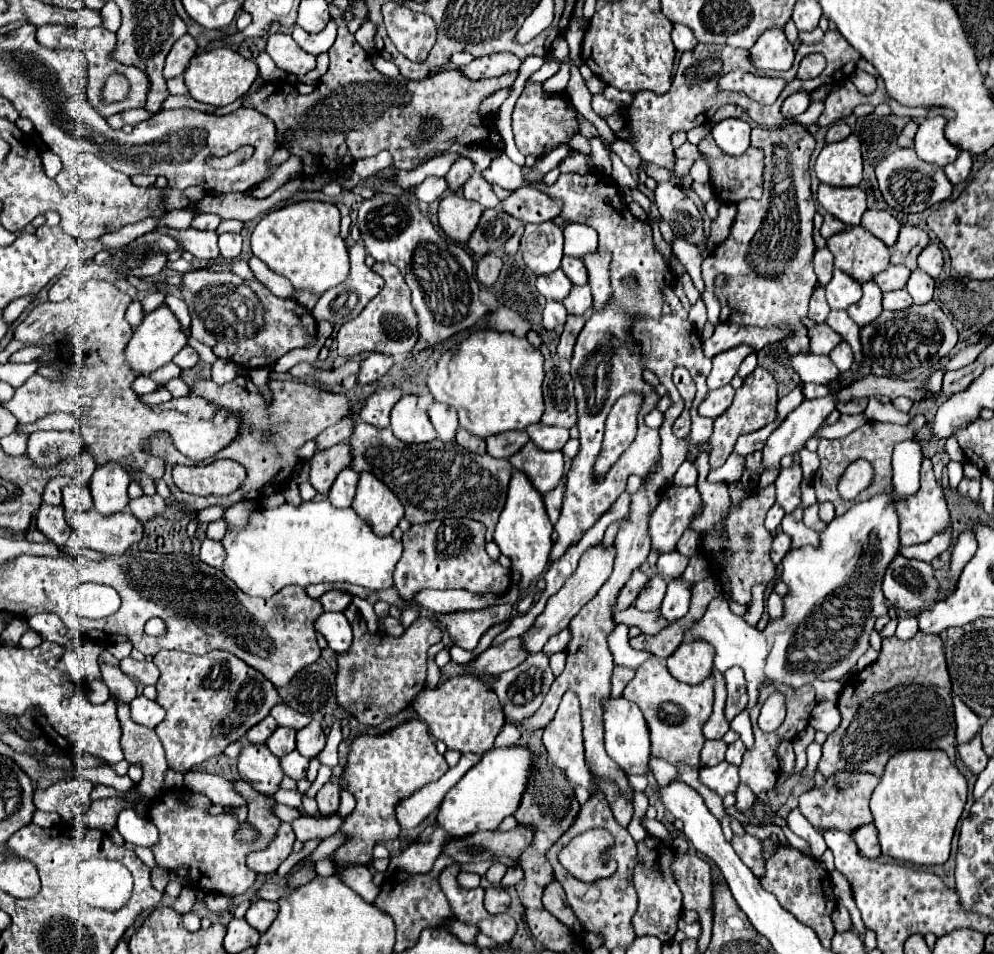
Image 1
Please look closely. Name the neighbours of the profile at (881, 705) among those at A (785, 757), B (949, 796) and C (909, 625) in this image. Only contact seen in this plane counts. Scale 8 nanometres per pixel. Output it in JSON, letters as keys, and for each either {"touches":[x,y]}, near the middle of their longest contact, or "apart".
{"A":"apart","B":{"touches":[917,748]},"C":{"touches":[906,639]}}

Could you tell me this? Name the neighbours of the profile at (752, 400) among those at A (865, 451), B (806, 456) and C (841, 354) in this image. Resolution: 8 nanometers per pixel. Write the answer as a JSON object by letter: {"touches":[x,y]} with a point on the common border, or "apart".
{"A":"apart","B":"apart","C":"apart"}

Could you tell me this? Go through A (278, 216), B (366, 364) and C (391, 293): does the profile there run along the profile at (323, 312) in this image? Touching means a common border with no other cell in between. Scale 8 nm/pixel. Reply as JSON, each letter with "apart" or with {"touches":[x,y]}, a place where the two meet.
{"A":{"touches":[342,280]},"B":"apart","C":{"touches":[372,298]}}

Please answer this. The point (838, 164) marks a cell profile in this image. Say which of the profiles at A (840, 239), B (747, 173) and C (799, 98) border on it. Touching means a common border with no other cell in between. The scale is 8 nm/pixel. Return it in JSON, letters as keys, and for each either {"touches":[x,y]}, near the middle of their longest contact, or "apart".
{"A":"apart","B":"apart","C":"apart"}

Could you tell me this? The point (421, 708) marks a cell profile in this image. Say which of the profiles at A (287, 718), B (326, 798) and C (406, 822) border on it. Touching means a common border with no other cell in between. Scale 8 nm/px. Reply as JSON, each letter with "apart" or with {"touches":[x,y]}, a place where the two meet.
{"A":"apart","B":"apart","C":{"touches":[473,753]}}

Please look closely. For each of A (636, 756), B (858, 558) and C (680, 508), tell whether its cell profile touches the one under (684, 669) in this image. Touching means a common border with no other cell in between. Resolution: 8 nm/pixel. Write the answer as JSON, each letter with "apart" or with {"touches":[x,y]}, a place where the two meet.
{"A":"apart","B":{"touches":[709,644]},"C":"apart"}

